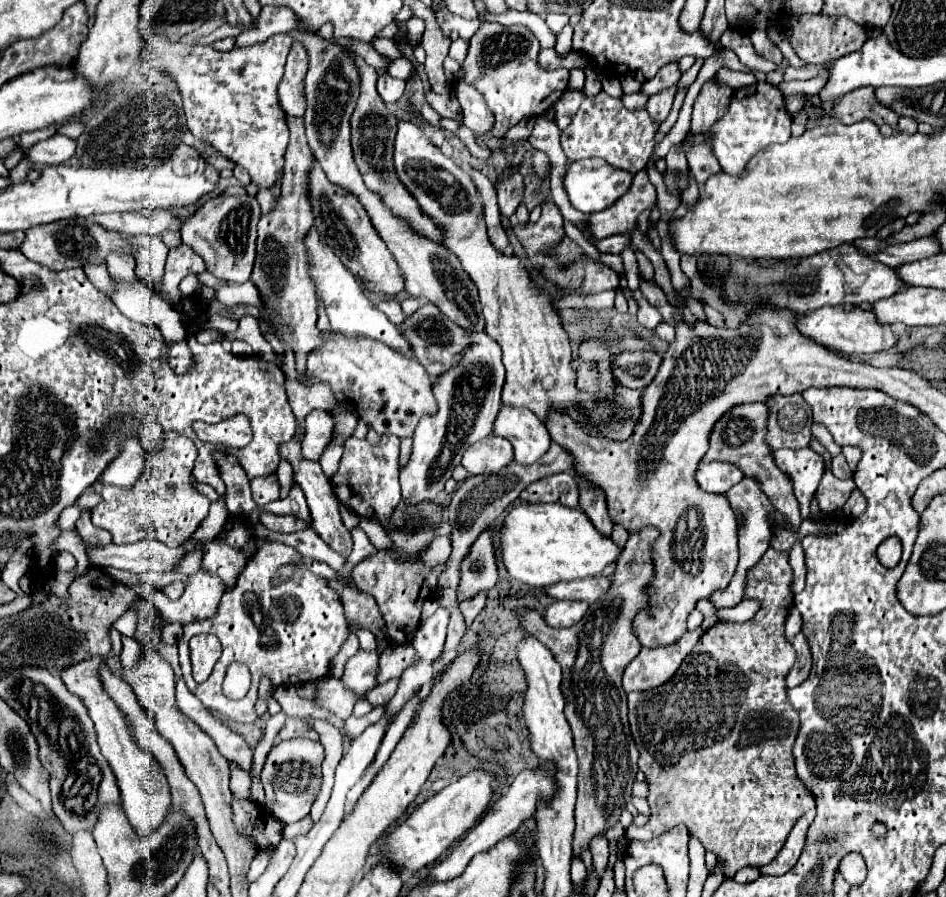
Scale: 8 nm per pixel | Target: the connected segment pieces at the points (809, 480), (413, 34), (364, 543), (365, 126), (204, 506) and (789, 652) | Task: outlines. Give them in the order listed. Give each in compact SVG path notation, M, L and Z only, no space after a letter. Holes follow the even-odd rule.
M811 448L803 450L775 450L775 464L793 478L795 496L801 506L801 516L809 516L807 494L817 490L817 484L825 473L824 462L819 454L813 454Z
M411 16L409 20L405 22L397 22L397 34L395 34L395 42L399 44L407 44L411 48L415 48L419 42L421 42L421 36L423 36L423 30L425 30L425 24L421 18L415 18Z
M353 528L353 542L355 542L355 546L353 546L353 552L351 552L351 556L349 556L349 560L347 560L347 566L345 566L345 570L343 572L339 572L343 578L347 578L349 580L349 570L353 568L353 564L357 564L359 560L363 560L365 556L369 556L369 554L375 554L377 552L377 548L369 542L369 538L367 538L367 534L361 530L361 528Z
M355 56L355 60L359 60L361 66L361 96L357 102L357 108L351 116L351 144L353 144L353 156L355 156L355 164L359 168L359 172L363 174L363 182L367 184L367 188L375 194L381 196L381 202L393 212L393 216L401 218L407 222L407 226L419 234L419 236L427 236L427 240L445 246L443 242L443 230L435 224L435 220L431 220L417 204L415 196L403 186L403 182L399 180L397 172L395 172L395 164L393 164L393 140L397 134L397 118L393 114L387 112L383 100L379 100L379 94L375 90L375 82L377 82L377 70L367 66L359 56Z
M167 432L165 444L149 456L147 468L135 486L117 488L105 486L101 482L95 482L91 486L95 492L103 496L103 502L91 510L93 524L109 528L109 532L113 534L113 542L117 544L129 544L151 536L177 536L177 532L181 544L199 528L199 524L205 520L209 512L209 500L191 488L191 466L183 466L183 462L195 460L195 444L187 436Z
M769 548L763 558L751 566L747 570L747 584L745 584L745 598L749 600L757 600L761 604L759 612L749 620L749 622L717 622L715 626L711 626L703 636L701 640L697 642L697 646L693 648L693 652L683 660L681 668L677 670L677 674L673 676L673 680L669 680L667 684L655 688L655 690L647 690L647 692L631 692L627 694L629 698L629 722L631 722L631 732L633 732L633 738L635 738L635 744L641 752L641 758L639 758L639 768L647 774L647 782L649 782L649 794L647 794L647 802L649 802L649 808L651 808L651 816L649 816L649 822L639 828L629 828L626 830L626 839L629 841L649 841L666 831L669 828L675 828L677 824L687 824L689 832L693 836L697 836L701 840L701 844L705 846L705 850L711 850L715 854L719 854L725 862L725 874L727 878L731 878L739 868L747 866L747 864L757 864L759 868L769 864L777 854L779 850L783 848L791 828L795 826L795 822L805 814L809 812L815 802L813 798L807 794L807 788L805 784L799 780L797 772L795 772L795 758L793 758L793 744L795 744L795 738L797 738L797 730L799 730L799 716L797 712L787 704L787 696L785 696L785 674L789 672L789 668L793 666L795 662L795 650L793 646L785 640L785 634L783 634L783 624L787 620L787 614L789 610L793 608L793 590L791 590L791 584L793 584L793 572L791 572L791 564L789 564L789 552L777 552L773 548ZM659 798L665 798L665 806L659 806L657 800Z

